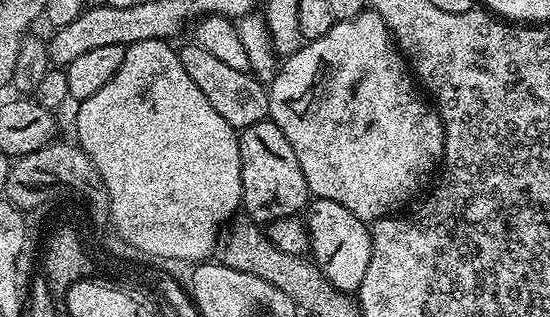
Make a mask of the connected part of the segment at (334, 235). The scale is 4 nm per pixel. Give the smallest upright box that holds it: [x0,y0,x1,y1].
[304,198,372,292]

